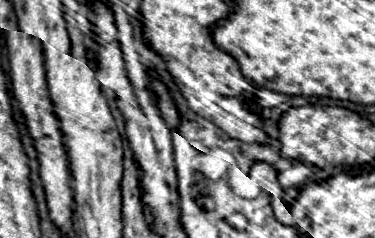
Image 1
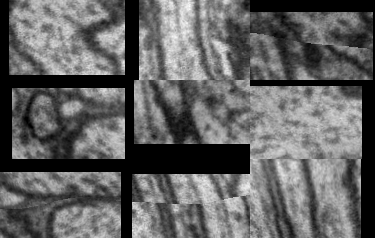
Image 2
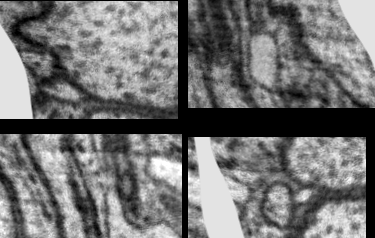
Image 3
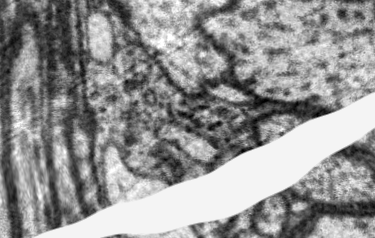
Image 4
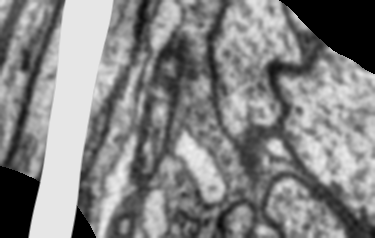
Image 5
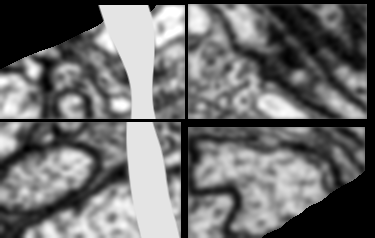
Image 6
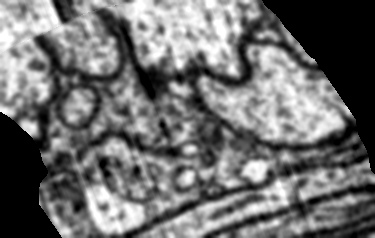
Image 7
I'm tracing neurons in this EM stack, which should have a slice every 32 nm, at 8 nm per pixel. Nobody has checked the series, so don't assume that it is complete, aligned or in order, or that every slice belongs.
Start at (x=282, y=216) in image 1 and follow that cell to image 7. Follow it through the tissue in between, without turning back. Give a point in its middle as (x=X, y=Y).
(x=75, y=109)

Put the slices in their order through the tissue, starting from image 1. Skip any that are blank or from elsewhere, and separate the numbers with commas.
1, 2, 5, 3, 4, 6, 7

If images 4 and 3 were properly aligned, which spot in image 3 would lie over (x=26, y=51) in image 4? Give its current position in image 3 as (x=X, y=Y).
(x=194, y=85)

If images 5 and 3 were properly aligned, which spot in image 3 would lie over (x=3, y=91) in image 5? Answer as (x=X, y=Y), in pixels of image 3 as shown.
(x=31, y=212)

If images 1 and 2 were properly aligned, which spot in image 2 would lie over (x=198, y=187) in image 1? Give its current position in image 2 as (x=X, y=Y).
(x=206, y=86)

